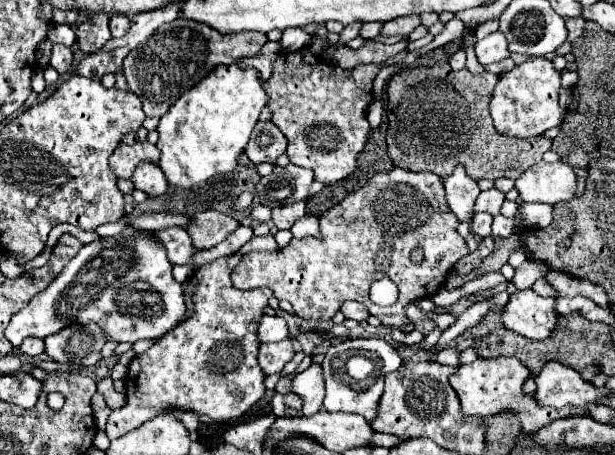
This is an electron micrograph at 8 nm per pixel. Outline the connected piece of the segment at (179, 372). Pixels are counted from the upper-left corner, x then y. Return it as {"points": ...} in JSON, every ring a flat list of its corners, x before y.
{"points":[[274,235,252,237,238,253,194,271,190,279,190,287,196,289,194,315,168,331,146,353,134,357,126,377,126,405,112,411,106,421,108,439,126,435,168,407,192,409,196,415,208,415,214,421,234,421,264,397,266,375,258,365,256,327,272,291,240,291,230,281,232,269,250,251,278,251]]}

